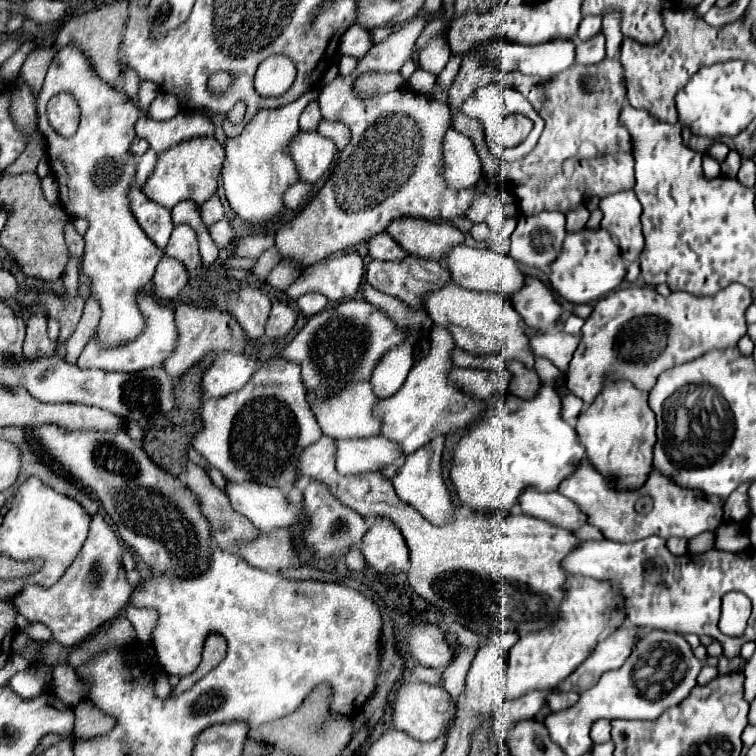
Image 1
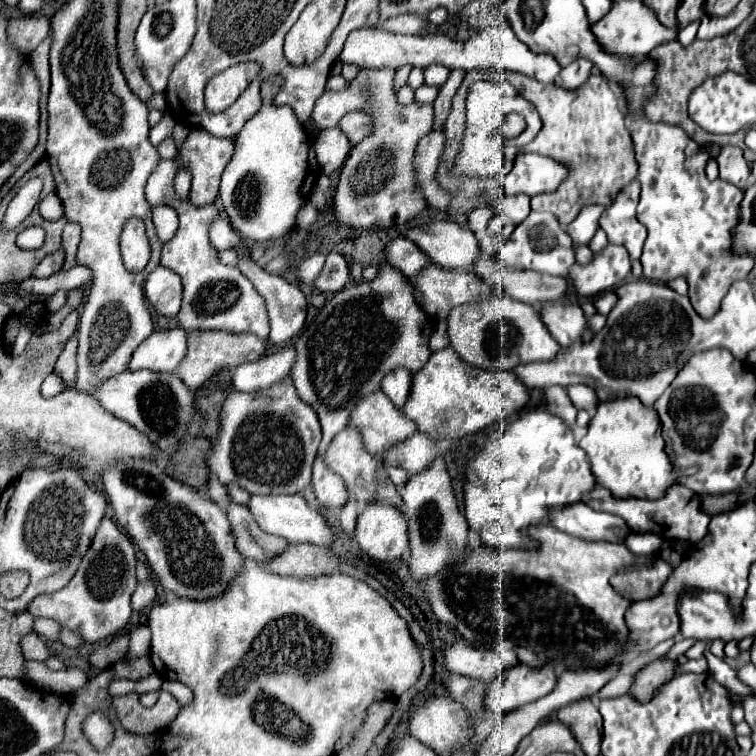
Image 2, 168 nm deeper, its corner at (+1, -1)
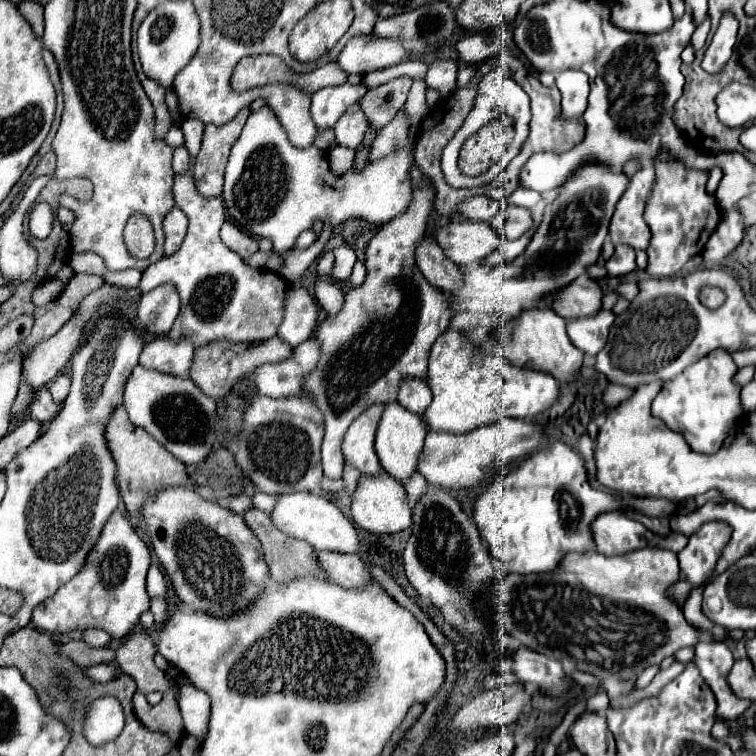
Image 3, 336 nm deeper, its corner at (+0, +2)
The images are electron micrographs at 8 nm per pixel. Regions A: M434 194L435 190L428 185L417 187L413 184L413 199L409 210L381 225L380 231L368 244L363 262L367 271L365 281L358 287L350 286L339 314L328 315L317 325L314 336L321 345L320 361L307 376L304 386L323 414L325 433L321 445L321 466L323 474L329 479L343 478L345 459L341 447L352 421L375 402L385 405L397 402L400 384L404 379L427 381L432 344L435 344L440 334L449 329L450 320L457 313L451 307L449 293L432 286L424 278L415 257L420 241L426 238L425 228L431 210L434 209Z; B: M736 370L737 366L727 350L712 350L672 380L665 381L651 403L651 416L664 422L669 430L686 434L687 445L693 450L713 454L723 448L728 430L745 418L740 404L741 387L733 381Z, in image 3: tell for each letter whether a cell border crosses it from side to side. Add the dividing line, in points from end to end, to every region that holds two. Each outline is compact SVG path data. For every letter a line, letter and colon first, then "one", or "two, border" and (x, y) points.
A: one
B: one

